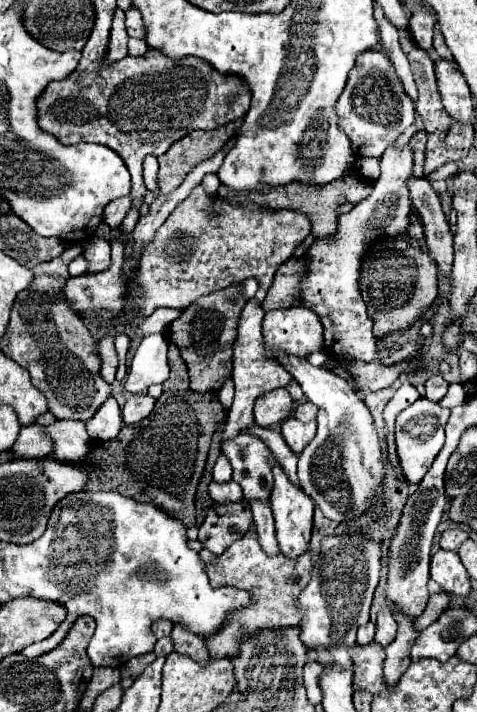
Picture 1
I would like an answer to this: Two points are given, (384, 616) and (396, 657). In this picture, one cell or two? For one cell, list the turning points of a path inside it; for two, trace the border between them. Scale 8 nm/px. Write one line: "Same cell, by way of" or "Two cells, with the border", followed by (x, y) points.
Two cells, with the border (384, 647), (391, 644), (397, 637), (398, 624), (392, 613), (392, 608)

